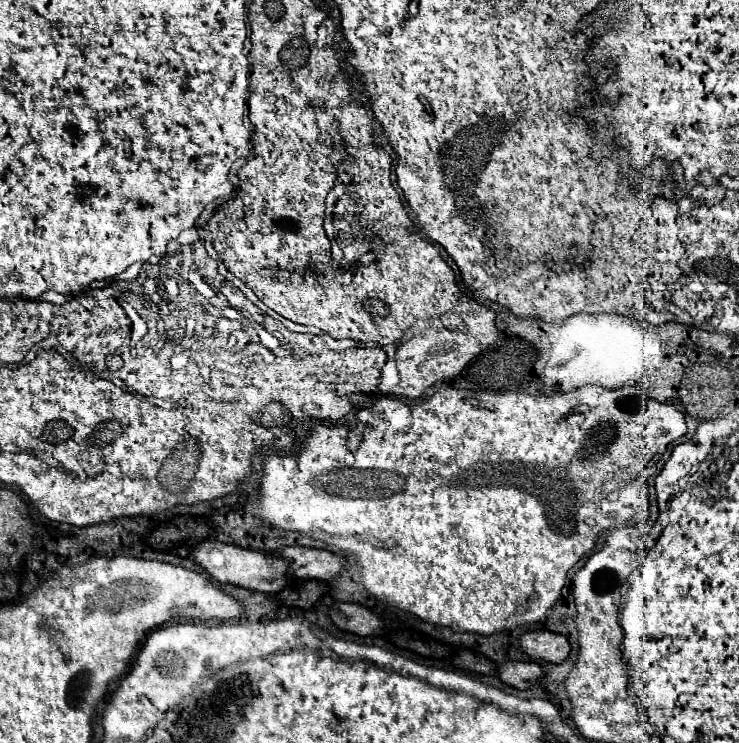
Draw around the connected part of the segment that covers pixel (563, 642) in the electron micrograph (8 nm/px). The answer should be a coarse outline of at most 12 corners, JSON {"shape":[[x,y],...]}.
{"shape":[[530,631],[520,637],[520,649],[550,663],[570,655],[564,635]]}

